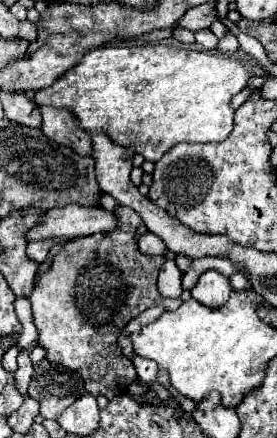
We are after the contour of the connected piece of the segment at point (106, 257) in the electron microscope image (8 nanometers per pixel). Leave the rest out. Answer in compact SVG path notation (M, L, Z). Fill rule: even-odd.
M122 205L116 207L114 215L114 231L82 237L82 243L76 239L76 251L56 255L30 295L38 345L46 349L46 359L78 371L94 397L104 395L108 399L122 395L138 379L132 361L118 353L122 351L116 343L120 331L148 307L162 305L165 310L174 311L183 303L181 298L160 297L156 289L158 269L166 259L138 251L134 237L142 225L140 215Z

